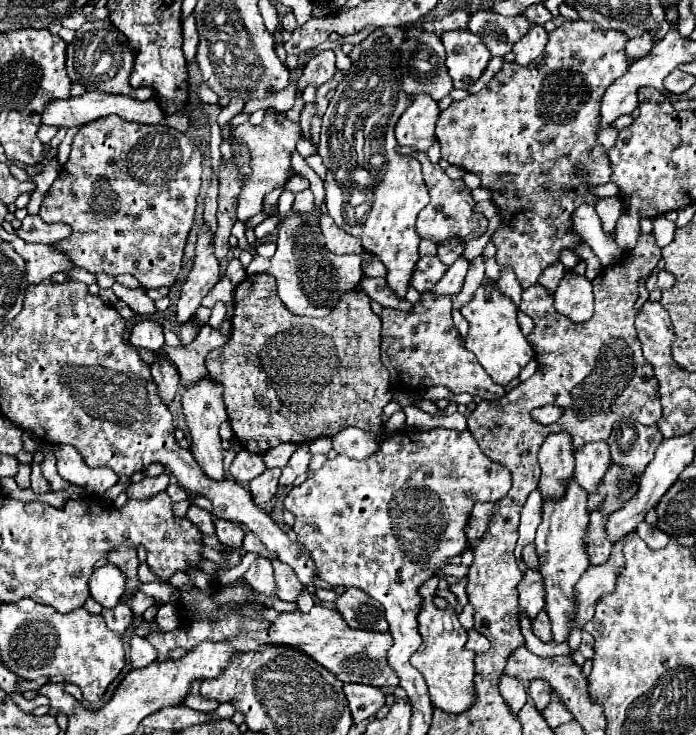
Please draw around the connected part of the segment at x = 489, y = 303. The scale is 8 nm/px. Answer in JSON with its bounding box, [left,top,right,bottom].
[461,285,535,385]

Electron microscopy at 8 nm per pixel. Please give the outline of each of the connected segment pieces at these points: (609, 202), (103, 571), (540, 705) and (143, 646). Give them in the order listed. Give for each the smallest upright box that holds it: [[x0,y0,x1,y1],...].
[[595,197,623,233],[89,563,127,607],[529,679,551,711],[129,633,157,669]]

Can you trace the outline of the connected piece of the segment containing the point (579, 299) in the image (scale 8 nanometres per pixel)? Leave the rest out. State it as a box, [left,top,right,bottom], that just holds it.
[555,269,593,323]

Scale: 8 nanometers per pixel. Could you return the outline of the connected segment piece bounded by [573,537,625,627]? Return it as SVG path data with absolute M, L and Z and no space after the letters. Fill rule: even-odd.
M621 537L621 541L613 545L613 553L605 565L591 565L585 571L585 577L581 577L581 581L577 583L577 595L575 595L577 611L575 611L573 627L583 627L593 617L597 601L603 595L613 593L617 573L625 565L623 545L625 545L625 537Z

